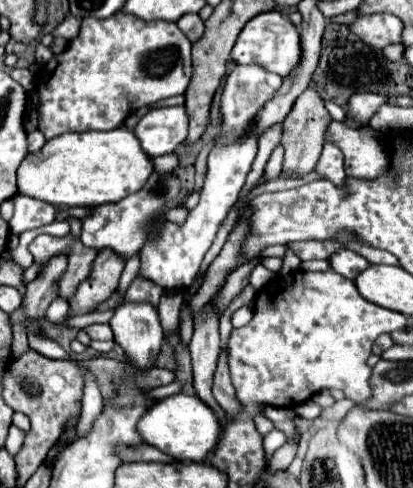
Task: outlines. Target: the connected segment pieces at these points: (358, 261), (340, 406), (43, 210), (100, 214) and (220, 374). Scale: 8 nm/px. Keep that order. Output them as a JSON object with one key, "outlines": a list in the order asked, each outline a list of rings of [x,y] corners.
{"outlines":[[[[341,249],[337,251],[331,259],[329,259],[333,271],[339,271],[343,277],[347,279],[355,279],[361,271],[365,271],[369,267],[369,261],[349,249]]],[[[341,399],[341,401],[337,401],[333,407],[329,407],[329,409],[323,409],[323,413],[321,413],[321,417],[325,417],[325,419],[343,419],[345,415],[347,415],[347,411],[353,407],[355,403],[351,403],[349,399]]],[[[17,193],[13,201],[15,201],[15,213],[13,213],[13,219],[9,221],[9,227],[11,227],[11,233],[15,235],[27,229],[39,229],[55,221],[57,209],[45,201],[35,201],[33,197],[27,197],[21,193]]],[[[153,173],[147,181],[147,185],[137,191],[135,195],[129,195],[121,199],[119,203],[109,203],[109,205],[99,205],[93,209],[93,215],[83,221],[83,233],[81,233],[81,243],[85,247],[93,247],[97,251],[101,249],[111,249],[125,261],[129,261],[137,251],[139,245],[143,245],[143,225],[149,225],[151,219],[155,217],[155,211],[163,209],[165,205],[171,203],[171,199],[179,193],[181,185],[175,175],[157,175]]],[[[227,349],[219,353],[217,369],[213,373],[213,397],[225,413],[235,415],[235,413],[239,413],[239,405],[235,405],[235,389],[231,389],[231,381],[229,381],[227,355],[229,355]]]]}

